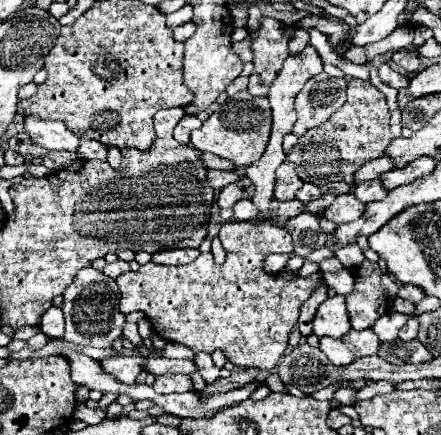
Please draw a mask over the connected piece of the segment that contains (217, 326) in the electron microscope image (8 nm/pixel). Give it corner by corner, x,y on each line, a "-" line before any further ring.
264,220
254,222
226,222
222,224
224,230
224,250
226,250
226,262
222,266
214,264
212,252
200,254
194,262
184,266
158,266
154,262
148,262
140,266
138,272
126,272
120,278
116,278
116,284
120,286
120,312
142,312
154,332
168,340
168,342
180,342
198,352
212,354
214,350
222,350
226,360
232,362
238,368
262,368
272,370
278,366
284,350
288,348
288,336
298,324
300,306
308,300
308,296
320,288
320,274
312,276
298,276
294,270
280,270
276,274
270,274
264,270
264,260
268,254
274,252
292,252
292,236
286,228
272,226

